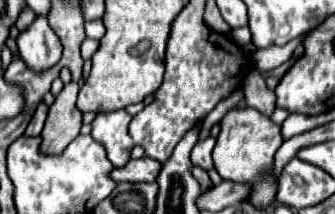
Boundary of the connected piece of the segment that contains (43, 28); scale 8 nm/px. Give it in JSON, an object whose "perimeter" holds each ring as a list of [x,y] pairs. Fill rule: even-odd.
{"perimeter":[[[36,17],[36,21],[20,33],[16,43],[20,57],[30,65],[30,69],[34,69],[34,73],[42,73],[60,61],[62,43],[50,29],[46,17]]]}

